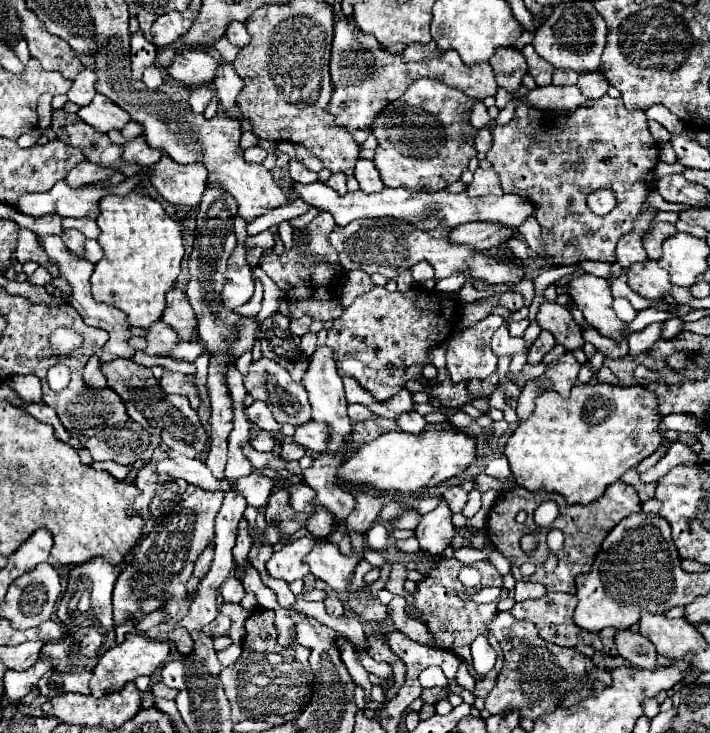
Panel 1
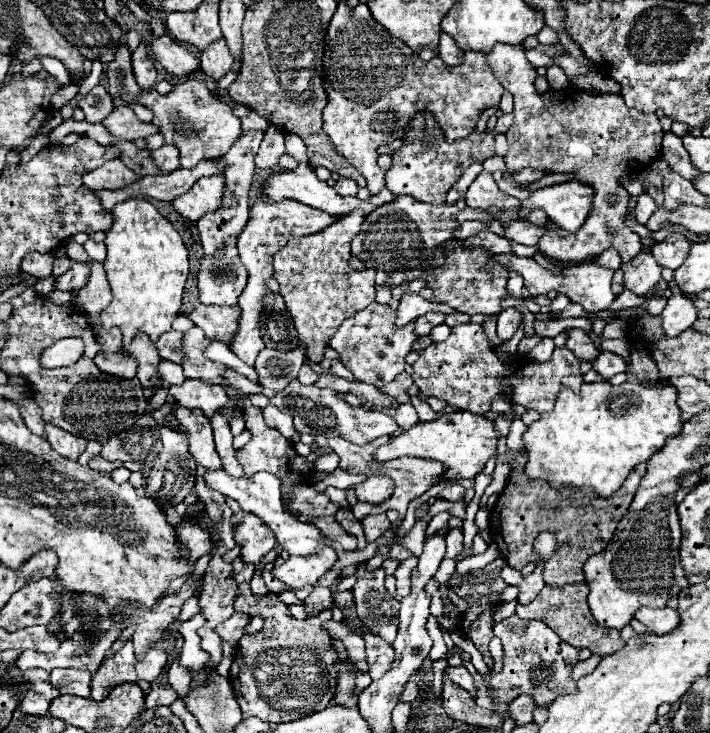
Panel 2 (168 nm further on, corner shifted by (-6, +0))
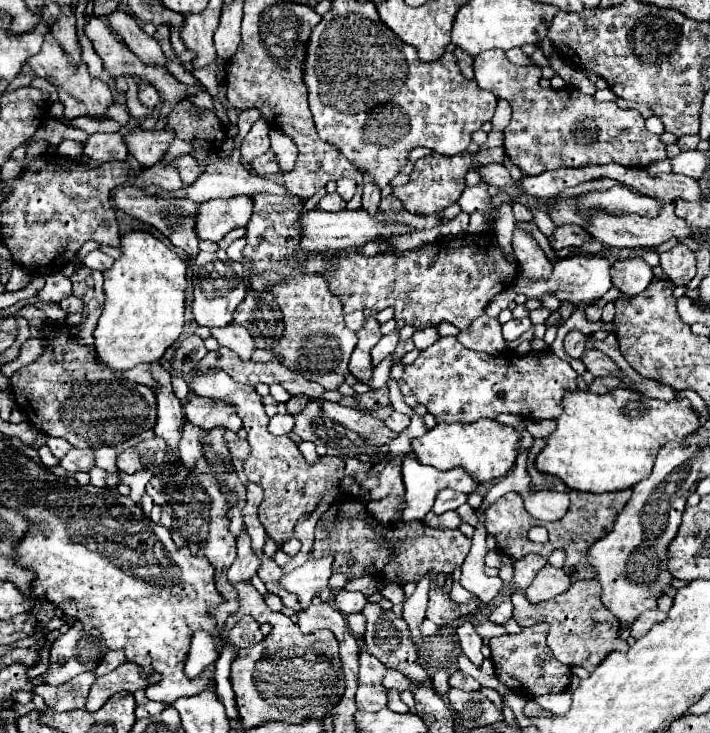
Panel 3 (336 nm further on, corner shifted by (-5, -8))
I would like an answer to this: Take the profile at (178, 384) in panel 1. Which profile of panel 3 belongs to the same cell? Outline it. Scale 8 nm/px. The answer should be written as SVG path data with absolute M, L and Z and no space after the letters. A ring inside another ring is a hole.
M193 396L185 404L185 416L191 424L195 424L203 430L211 430L215 426L225 426L227 430L239 432L243 428L241 418L237 416L235 408L231 404L223 404L223 400Z

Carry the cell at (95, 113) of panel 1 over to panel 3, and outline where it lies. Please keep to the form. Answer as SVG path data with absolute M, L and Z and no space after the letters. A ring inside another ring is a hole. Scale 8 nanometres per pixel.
M133 128L125 136L129 152L137 158L141 168L151 168L167 154L169 144L173 142L175 132L171 130L139 130Z

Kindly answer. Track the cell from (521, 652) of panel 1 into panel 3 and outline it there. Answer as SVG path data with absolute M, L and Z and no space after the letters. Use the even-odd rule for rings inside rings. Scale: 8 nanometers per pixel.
M535 624L531 628L523 628L521 634L507 634L499 638L491 638L491 660L495 664L497 678L521 696L541 696L541 694L559 694L565 692L571 678L571 668L555 660L553 652L547 648L547 624Z

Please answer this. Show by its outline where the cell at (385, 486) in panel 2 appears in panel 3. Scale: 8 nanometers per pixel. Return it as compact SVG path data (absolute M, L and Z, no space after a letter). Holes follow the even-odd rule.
M401 456L393 458L391 462L387 462L387 466L383 468L383 472L379 474L379 484L369 490L373 500L385 498L385 496L403 496L403 480L401 480Z

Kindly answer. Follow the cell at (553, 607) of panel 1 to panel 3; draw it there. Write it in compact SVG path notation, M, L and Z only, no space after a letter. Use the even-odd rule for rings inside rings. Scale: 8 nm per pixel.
M529 554L517 560L513 565L512 583L515 586L515 590L511 594L513 606L515 606L513 618L521 626L535 626L541 620L545 620L551 626L549 636L547 636L547 644L549 644L551 652L555 654L555 658L567 666L583 666L589 672L593 672L609 652L613 652L613 650L625 652L629 648L629 644L619 636L619 624L615 624L615 616L611 616L611 612L607 612L607 608L603 608L601 588L599 588L597 580L573 582L565 594L561 594L549 602L531 604L527 600L524 590L532 583L537 572L546 564L547 559L544 557Z

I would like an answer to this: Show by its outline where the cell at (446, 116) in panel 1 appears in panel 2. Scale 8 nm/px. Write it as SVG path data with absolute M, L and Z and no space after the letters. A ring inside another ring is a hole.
M416 112L404 128L402 146L392 154L392 166L386 172L386 188L394 196L406 194L420 202L442 204L446 200L446 192L464 174L464 170L470 164L484 162L490 156L494 156L494 134L474 130L470 136L450 144L432 112Z

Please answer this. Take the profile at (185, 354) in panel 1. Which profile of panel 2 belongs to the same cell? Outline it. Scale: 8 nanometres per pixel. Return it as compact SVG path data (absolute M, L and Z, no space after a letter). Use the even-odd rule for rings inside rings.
M216 340L216 342L210 342L210 344L208 344L208 348L204 350L204 354L206 354L210 360L214 360L214 362L220 362L220 364L224 364L224 366L234 368L236 372L244 374L248 380L258 382L258 374L254 372L254 368L252 368L252 366L248 366L248 364L244 364L244 362L240 362L240 360L238 360L238 356L236 356L236 354L232 354L232 350L228 348L228 344L218 342L218 340Z

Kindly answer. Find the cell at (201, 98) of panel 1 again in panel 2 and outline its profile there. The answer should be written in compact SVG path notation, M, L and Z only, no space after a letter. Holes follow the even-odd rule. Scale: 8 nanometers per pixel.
M220 38L218 42L212 42L202 54L200 54L200 62L202 62L202 70L206 72L206 76L210 76L214 82L218 82L220 78L226 76L226 72L232 68L234 60L226 48L226 40Z

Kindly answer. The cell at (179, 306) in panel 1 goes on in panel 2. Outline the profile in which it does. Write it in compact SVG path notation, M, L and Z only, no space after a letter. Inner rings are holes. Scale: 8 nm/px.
M198 304L198 308L184 312L186 318L190 318L196 326L204 330L208 340L220 340L226 342L234 338L236 334L236 322L240 316L238 306L204 306Z

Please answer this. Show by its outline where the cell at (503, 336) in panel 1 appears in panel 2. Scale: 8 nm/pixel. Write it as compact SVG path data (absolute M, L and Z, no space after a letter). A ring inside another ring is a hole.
M506 308L500 312L500 316L498 316L498 338L502 342L506 342L514 336L514 332L518 328L518 318L520 318L520 314L516 308Z

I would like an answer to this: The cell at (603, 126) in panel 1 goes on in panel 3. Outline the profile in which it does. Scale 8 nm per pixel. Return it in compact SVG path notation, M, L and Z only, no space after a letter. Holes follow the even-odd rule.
M485 50L483 54L475 56L475 80L479 88L497 94L499 98L507 100L513 108L513 116L509 126L505 128L505 142L503 148L509 154L511 162L519 166L527 176L537 176L547 170L555 168L581 168L587 164L609 164L617 162L621 166L631 168L647 168L659 160L667 160L665 144L659 136L647 132L645 120L637 110L623 110L615 102L595 102L593 96L581 94L577 88L544 88L539 83L542 69L538 66L515 66L505 58L503 50Z

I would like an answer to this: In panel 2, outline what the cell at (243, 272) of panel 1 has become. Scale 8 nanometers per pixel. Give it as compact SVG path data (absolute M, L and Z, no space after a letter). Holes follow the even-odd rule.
M226 240L224 250L216 256L200 260L198 292L202 304L236 306L248 280L244 264L240 264L236 240Z

